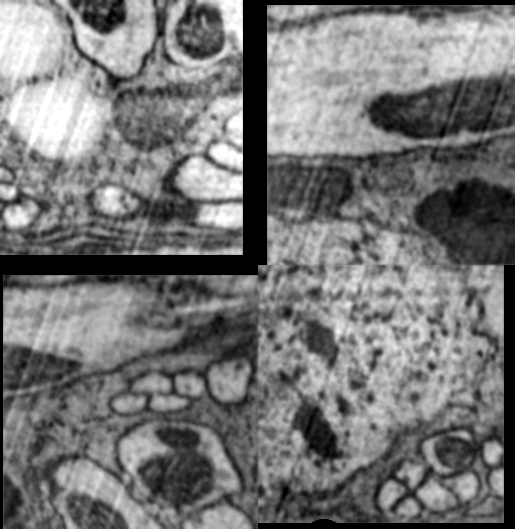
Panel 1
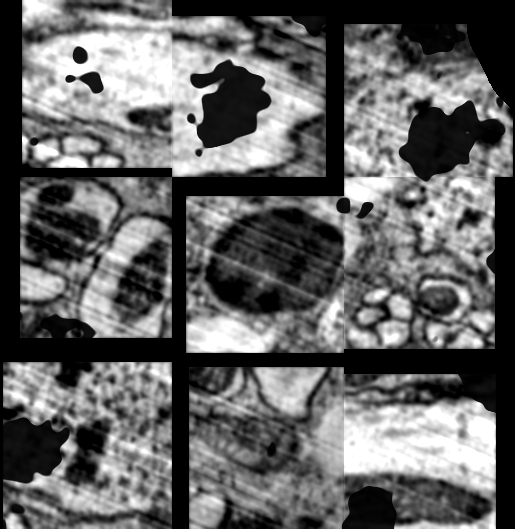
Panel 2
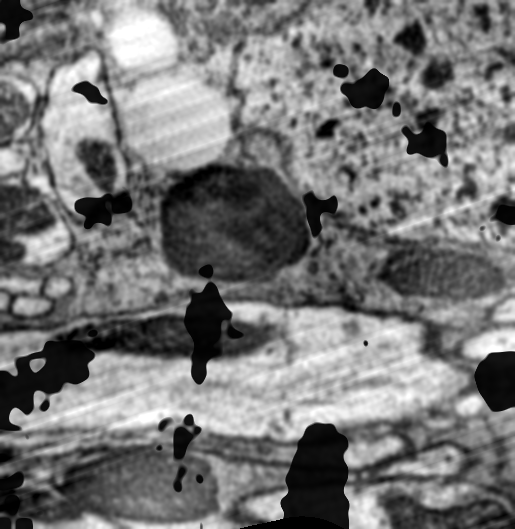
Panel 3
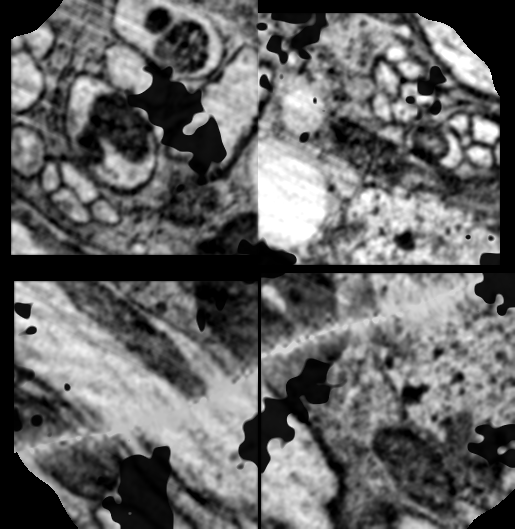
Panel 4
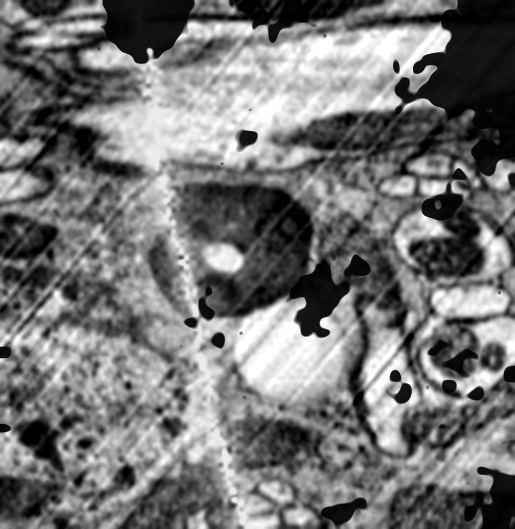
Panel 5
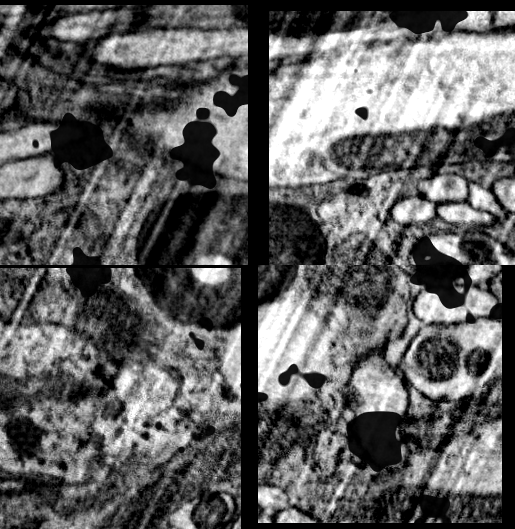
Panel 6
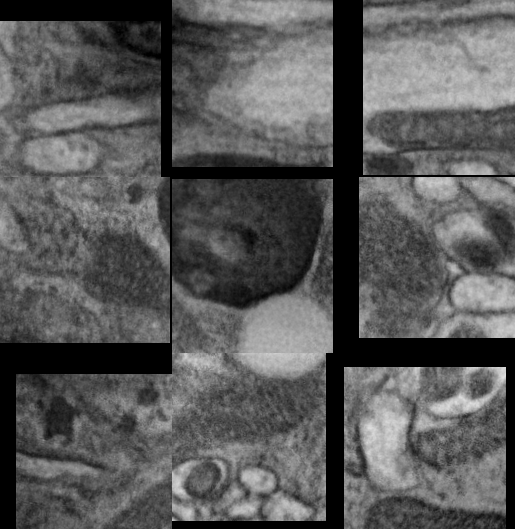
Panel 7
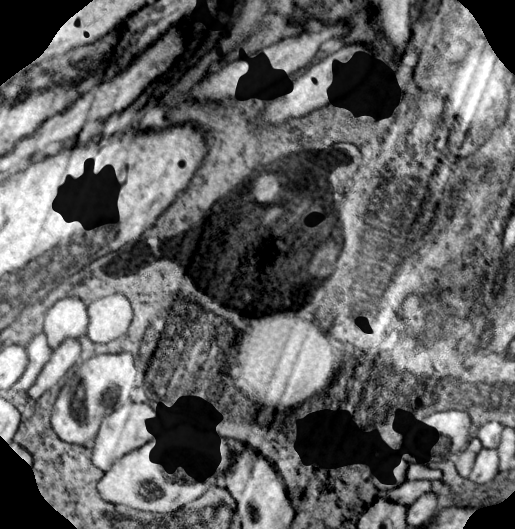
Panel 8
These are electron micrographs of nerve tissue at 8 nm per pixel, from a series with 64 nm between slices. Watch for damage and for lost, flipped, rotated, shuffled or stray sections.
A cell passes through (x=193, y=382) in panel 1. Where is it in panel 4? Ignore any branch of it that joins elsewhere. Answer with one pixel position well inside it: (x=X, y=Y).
(x=51, y=180)

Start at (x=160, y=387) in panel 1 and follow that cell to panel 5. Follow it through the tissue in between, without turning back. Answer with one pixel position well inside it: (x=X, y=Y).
(x=431, y=164)

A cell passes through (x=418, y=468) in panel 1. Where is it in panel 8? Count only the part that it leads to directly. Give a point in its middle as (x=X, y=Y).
(x=490, y=434)

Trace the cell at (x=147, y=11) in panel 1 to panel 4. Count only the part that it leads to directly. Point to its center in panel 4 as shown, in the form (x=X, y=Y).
(x=234, y=103)

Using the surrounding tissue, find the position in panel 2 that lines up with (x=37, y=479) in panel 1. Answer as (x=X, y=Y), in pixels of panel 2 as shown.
(x=200, y=253)

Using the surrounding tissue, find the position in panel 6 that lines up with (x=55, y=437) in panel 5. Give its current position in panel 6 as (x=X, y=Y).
(x=37, y=432)

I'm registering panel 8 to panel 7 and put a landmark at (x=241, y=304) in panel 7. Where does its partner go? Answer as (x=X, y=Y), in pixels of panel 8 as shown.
(x=304, y=303)

